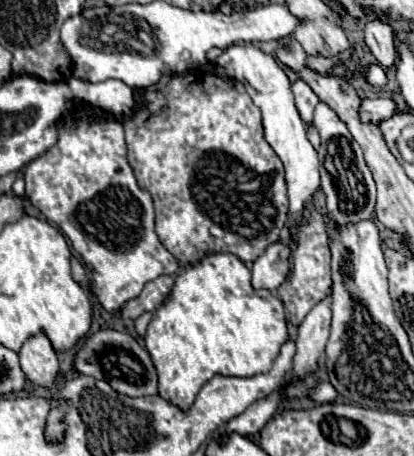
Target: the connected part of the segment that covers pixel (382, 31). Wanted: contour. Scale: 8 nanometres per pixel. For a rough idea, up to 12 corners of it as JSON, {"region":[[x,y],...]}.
{"region":[[368,19],[364,41],[382,67],[396,61],[394,29]]}

